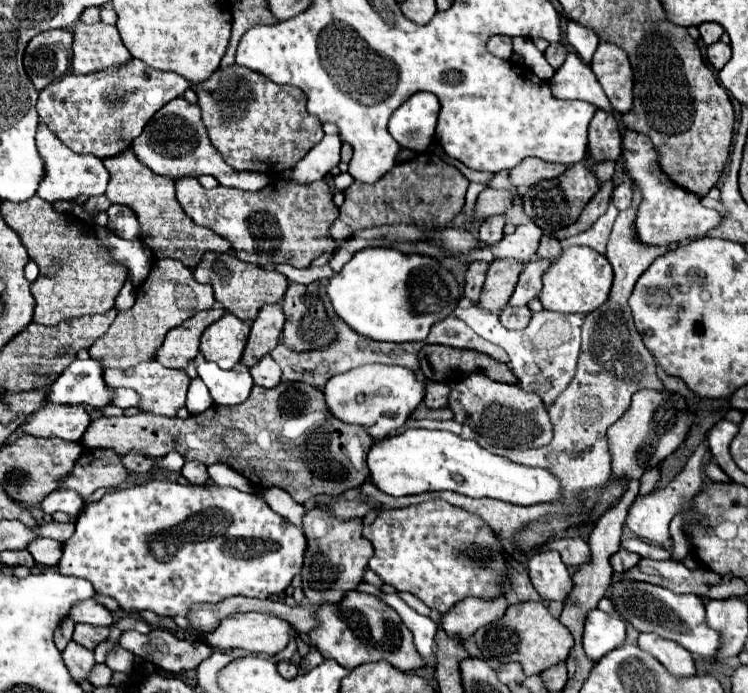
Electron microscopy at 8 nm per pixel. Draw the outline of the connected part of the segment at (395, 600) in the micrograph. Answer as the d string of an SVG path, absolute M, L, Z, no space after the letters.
M361 582L357 590L372 595L378 595L380 599L385 599L385 603L389 607L393 607L395 611L399 611L399 617L403 619L403 623L407 625L407 629L413 633L413 643L415 643L415 649L417 653L427 661L431 663L435 659L435 633L437 633L437 627L435 623L429 619L429 617L423 617L419 615L417 611L413 611L411 607L407 607L397 593L384 594L380 592L378 587L375 587L369 583Z

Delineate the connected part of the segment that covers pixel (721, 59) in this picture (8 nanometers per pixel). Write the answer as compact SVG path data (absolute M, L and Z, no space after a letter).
M717 41L717 43L713 43L713 45L707 47L707 61L709 61L717 71L725 67L725 63L729 61L729 57L731 57L731 47L725 45L725 43L721 43L721 41Z

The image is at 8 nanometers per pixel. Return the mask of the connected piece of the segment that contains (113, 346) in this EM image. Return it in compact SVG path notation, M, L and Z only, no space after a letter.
M157 259L147 283L137 289L137 301L129 311L119 311L111 327L103 337L99 337L91 349L91 359L99 361L103 369L109 367L133 367L137 363L155 359L163 337L167 331L179 327L187 317L195 315L197 311L211 309L215 305L211 285L197 283L193 273L175 259Z

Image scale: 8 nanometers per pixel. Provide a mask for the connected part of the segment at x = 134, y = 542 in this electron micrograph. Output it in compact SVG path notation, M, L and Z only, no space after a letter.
M149 481L143 485L135 485L129 489L119 489L115 493L103 495L99 501L89 503L83 507L75 521L75 533L69 541L63 543L63 557L59 561L59 571L63 575L73 575L73 577L83 577L93 583L97 595L107 595L113 597L119 607L127 613L141 613L141 611L153 611L157 615L187 615L193 605L197 603L219 603L227 597L233 595L245 595L245 597L257 597L257 599L267 599L269 595L283 593L293 575L299 573L303 565L303 551L305 551L305 535L299 527L287 523L281 515L277 515L261 497L255 493L241 493L233 487L219 487L215 483L205 483L205 485L181 485L181 483L171 483L171 481Z

